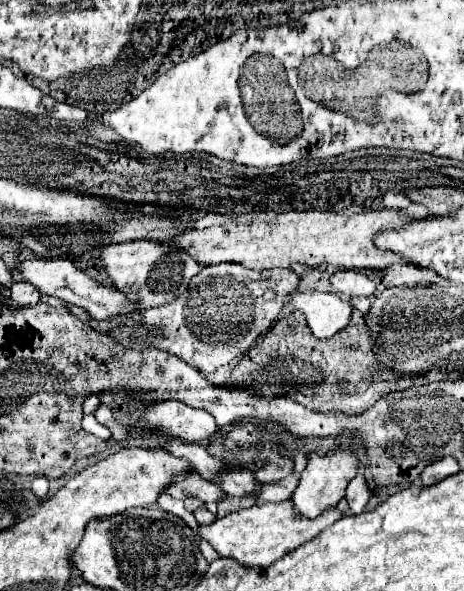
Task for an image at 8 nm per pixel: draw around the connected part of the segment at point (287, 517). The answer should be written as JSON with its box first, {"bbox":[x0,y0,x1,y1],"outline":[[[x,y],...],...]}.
{"bbox":[199,499,343,567],"outline":[[[287,499],[283,503],[265,503],[261,507],[253,505],[249,509],[231,513],[223,519],[215,519],[211,525],[199,525],[199,535],[207,543],[211,543],[221,557],[231,557],[241,565],[269,567],[289,551],[309,541],[311,537],[317,537],[323,529],[327,529],[327,525],[333,525],[341,517],[343,513],[337,507],[331,507],[315,519],[305,519],[295,513],[291,501]]]}

